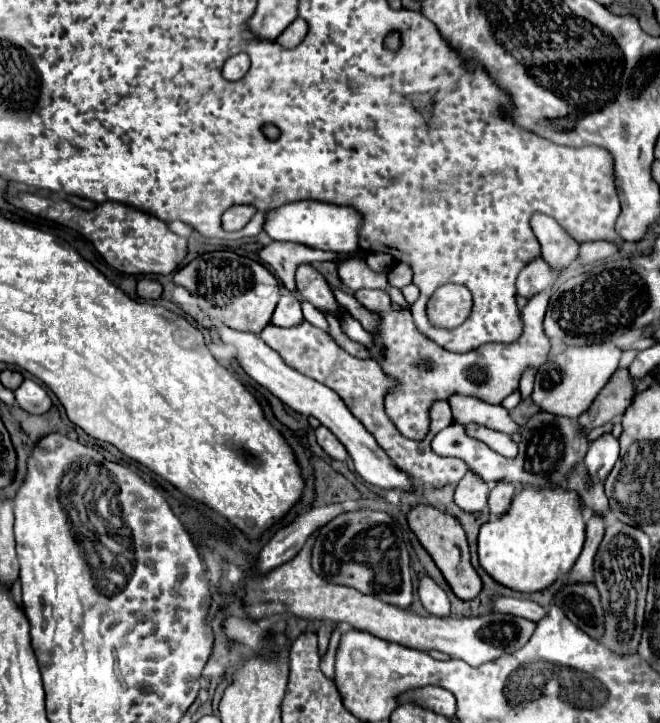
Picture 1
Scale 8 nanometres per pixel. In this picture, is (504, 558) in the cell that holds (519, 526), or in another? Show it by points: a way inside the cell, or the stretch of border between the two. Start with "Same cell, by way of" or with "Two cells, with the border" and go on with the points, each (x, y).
Same cell, by way of (504, 554)

